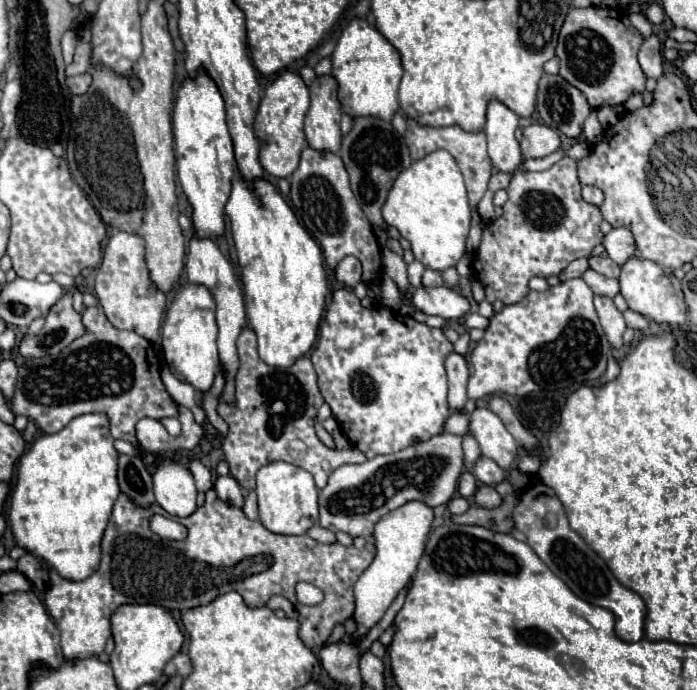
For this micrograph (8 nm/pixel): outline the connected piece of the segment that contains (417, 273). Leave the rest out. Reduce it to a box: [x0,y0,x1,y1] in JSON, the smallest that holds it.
[408,260,424,288]

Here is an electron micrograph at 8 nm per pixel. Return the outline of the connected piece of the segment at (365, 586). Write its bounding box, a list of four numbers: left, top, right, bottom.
[352,502,434,646]

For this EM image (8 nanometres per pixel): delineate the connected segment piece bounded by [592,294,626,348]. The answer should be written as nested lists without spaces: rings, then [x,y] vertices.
[[[594,294],[592,304],[594,304],[594,310],[596,310],[596,314],[598,314],[600,325],[604,330],[604,334],[608,336],[610,344],[612,344],[614,348],[620,348],[620,346],[622,346],[622,334],[624,334],[624,330],[626,330],[626,322],[624,322],[624,318],[622,318],[622,312],[614,306],[612,298]]]

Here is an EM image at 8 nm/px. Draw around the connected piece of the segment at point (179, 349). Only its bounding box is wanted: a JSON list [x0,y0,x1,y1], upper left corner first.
[161,282,220,390]

